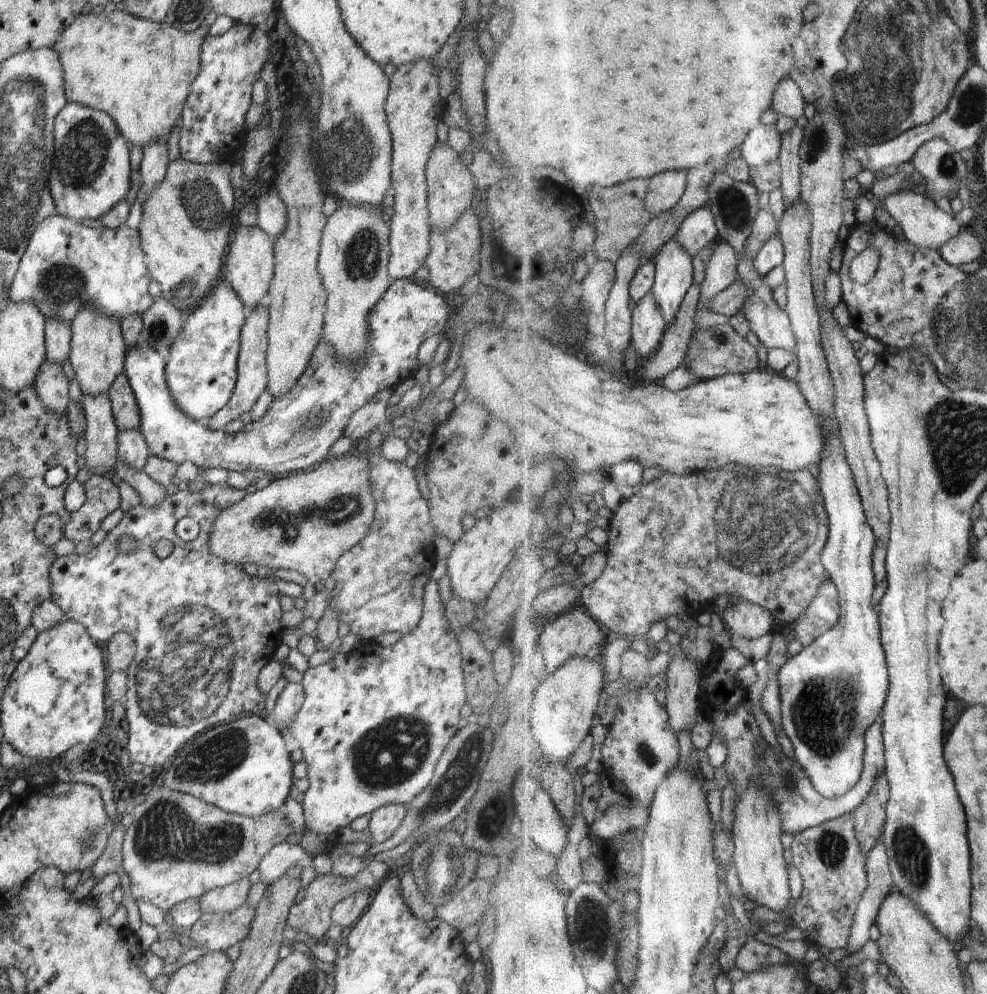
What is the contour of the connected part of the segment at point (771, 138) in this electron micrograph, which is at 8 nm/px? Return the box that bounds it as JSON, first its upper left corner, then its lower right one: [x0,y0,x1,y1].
[740,123,783,170]

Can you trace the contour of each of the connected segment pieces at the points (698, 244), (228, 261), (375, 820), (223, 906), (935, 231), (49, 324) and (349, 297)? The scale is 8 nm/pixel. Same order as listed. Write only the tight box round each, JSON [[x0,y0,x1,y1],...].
[[677,207,720,257],[221,226,274,309],[368,805,407,845],[199,877,251,913],[885,189,964,248],[45,318,71,365],[317,202,393,367]]

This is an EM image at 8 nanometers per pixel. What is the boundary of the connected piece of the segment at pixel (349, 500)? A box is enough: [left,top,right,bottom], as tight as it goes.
[209,452,374,583]

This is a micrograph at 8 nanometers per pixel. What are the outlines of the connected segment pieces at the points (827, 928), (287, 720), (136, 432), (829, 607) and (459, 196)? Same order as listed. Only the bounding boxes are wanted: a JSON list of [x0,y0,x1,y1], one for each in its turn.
[[792,813,869,949],[272,683,305,734],[116,429,151,470],[788,578,841,648],[425,142,475,230]]

